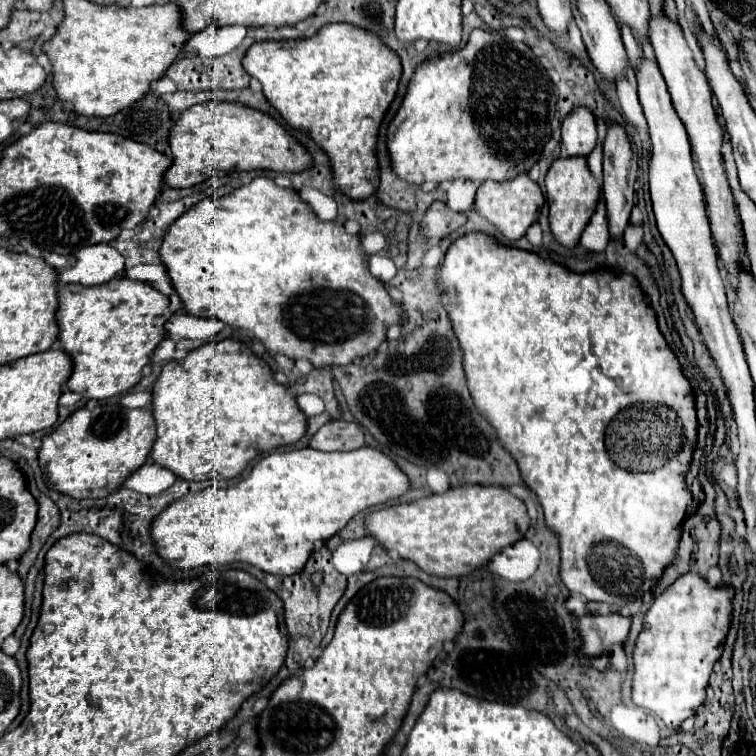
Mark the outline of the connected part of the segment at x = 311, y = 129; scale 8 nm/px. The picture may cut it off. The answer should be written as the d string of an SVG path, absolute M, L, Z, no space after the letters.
M328 24L318 30L312 38L280 40L280 42L256 42L248 48L244 60L244 70L262 84L266 100L280 112L280 116L294 128L304 130L316 146L320 146L328 160L332 172L332 184L352 200L366 200L378 188L376 172L376 132L394 100L398 80L402 74L400 58L386 48L378 36L360 30L350 24Z

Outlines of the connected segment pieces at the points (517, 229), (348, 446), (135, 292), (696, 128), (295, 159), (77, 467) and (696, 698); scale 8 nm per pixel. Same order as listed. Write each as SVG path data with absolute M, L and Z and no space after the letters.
M520 174L516 180L508 182L484 182L476 192L474 208L478 216L488 220L504 238L518 240L524 232L538 220L538 212L544 204L544 196L536 182L532 182L526 174Z
M330 420L310 440L310 448L322 452L356 450L364 446L364 430L356 422Z
M114 278L104 286L80 286L64 284L58 288L58 312L56 324L60 328L58 340L64 352L72 360L72 374L66 382L70 392L78 392L86 400L102 400L116 394L128 392L142 378L142 368L150 362L152 350L164 338L164 324L172 316L168 310L168 296L162 296L146 282L136 282L128 278Z
M662 16L658 20L656 18L650 20L650 30L652 30L650 42L652 42L652 48L656 52L658 68L666 80L674 110L680 116L680 120L688 132L692 152L694 152L698 166L700 166L714 244L718 248L718 258L722 260L724 270L726 270L726 276L724 276L726 278L726 292L728 292L728 296L734 296L736 284L740 282L740 272L746 264L746 246L744 246L744 236L742 236L744 232L742 232L740 216L736 210L736 202L732 198L732 188L728 186L728 178L726 178L726 170L724 170L722 128L720 128L718 116L712 108L712 92L710 92L708 80L704 78L704 74L696 68L696 64L692 60L692 52L684 40L682 28L678 24L670 22L666 16Z
M202 102L182 112L182 116L172 124L168 146L172 152L172 166L166 170L162 186L164 188L190 188L210 176L224 176L230 172L244 170L274 170L274 172L300 172L310 164L310 154L268 114L246 108L242 104L230 102Z
M116 404L80 408L72 412L52 434L42 438L38 450L40 470L52 482L52 490L70 498L104 498L110 490L118 490L122 482L138 470L156 438L154 418L150 410L128 410Z
M684 574L656 597L652 608L644 616L642 632L638 634L632 652L632 660L634 660L632 702L660 716L660 720L668 728L678 728L686 718L694 716L696 708L702 706L706 698L706 686L712 666L720 658L724 638L728 634L728 626L732 618L732 596L734 596L732 588L726 586L710 588L706 580L700 578L698 574Z

